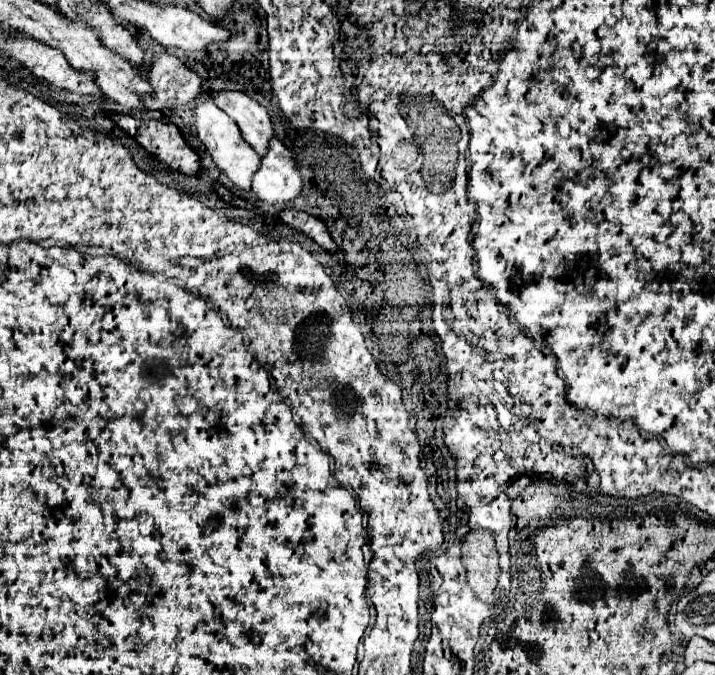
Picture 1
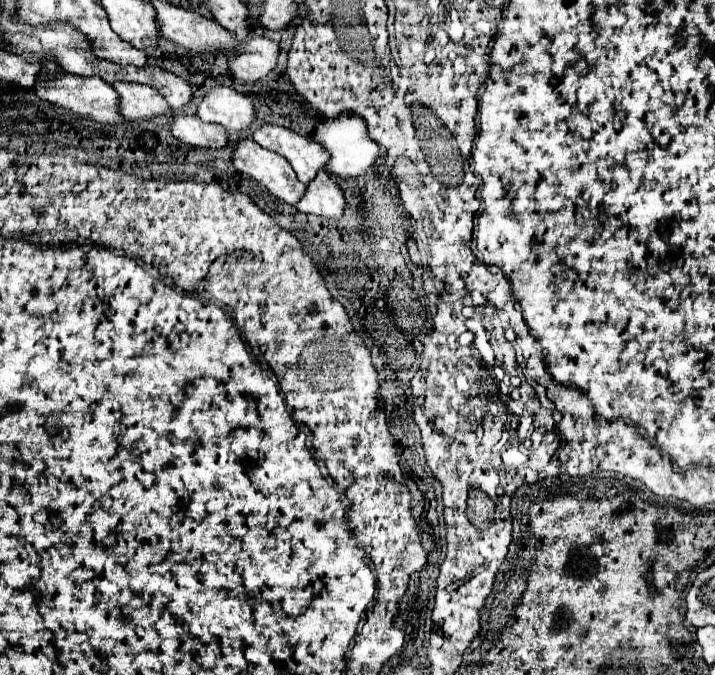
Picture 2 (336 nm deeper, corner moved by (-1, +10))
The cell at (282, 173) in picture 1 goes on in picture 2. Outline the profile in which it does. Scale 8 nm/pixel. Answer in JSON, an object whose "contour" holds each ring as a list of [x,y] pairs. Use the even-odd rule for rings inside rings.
{"contour":[[[320,171],[318,177],[308,185],[306,195],[298,201],[296,209],[310,215],[322,215],[328,219],[340,219],[344,215],[344,191],[334,183],[326,171]]]}

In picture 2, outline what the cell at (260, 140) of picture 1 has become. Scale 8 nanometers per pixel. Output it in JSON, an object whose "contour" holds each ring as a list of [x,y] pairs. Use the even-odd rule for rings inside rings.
{"contour":[[[264,125],[254,133],[252,139],[268,151],[280,153],[284,159],[288,159],[288,163],[304,185],[308,185],[318,175],[318,171],[322,171],[330,161],[330,155],[322,151],[320,143],[284,127]]]}

